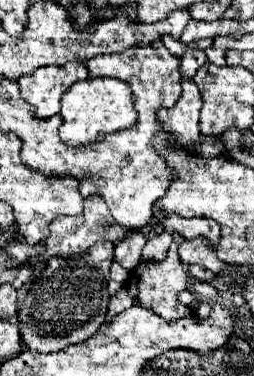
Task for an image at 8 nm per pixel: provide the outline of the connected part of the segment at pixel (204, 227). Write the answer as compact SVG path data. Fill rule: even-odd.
M165 218L161 220L163 230L167 232L179 232L185 238L197 238L197 236L205 236L209 238L209 242L213 246L217 246L219 238L221 238L221 226L217 226L217 222L209 220L209 218Z

